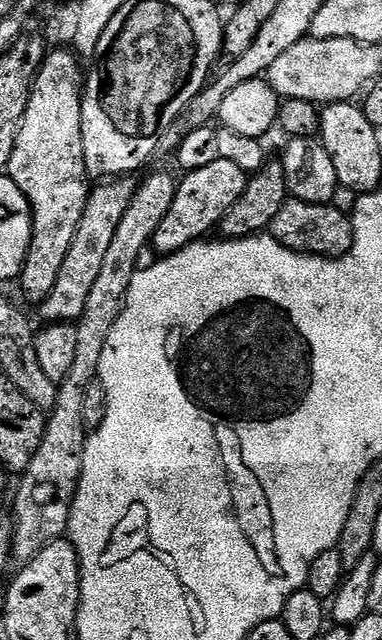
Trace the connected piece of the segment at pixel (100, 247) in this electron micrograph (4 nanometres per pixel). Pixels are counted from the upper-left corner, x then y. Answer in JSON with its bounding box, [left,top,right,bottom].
[40,176,138,324]

